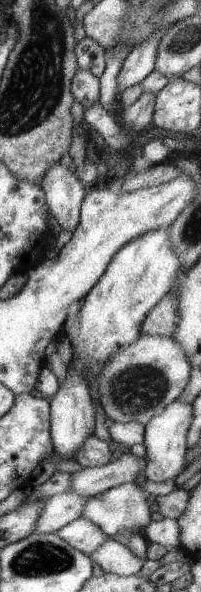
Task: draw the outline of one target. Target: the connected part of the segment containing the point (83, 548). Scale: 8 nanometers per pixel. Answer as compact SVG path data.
M78 516L55 531L55 534L69 543L74 549L89 556L108 537L101 529L89 519Z

